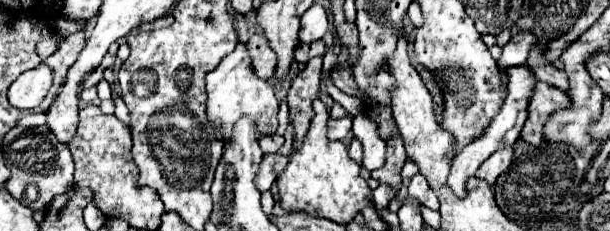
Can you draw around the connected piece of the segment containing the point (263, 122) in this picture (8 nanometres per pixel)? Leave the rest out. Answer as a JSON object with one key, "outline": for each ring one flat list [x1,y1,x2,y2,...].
{"outline":[[243,41,237,43,235,51,207,73,207,113,221,125,221,139,227,141,233,129,233,123,237,117,247,115,257,123,257,137,265,133,275,133,277,131,277,111,279,111,279,99,275,95,275,85,267,79,261,79,253,65,251,65,251,55,249,49]]}

